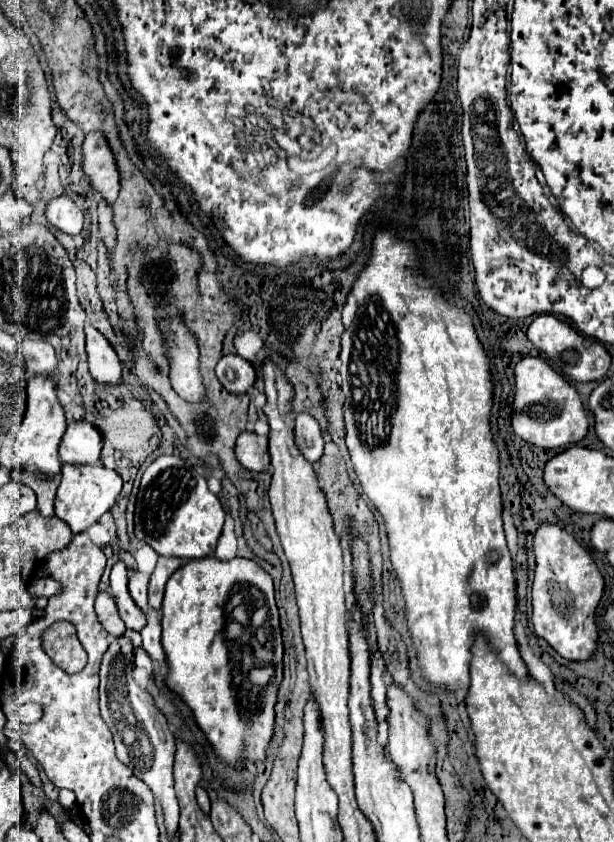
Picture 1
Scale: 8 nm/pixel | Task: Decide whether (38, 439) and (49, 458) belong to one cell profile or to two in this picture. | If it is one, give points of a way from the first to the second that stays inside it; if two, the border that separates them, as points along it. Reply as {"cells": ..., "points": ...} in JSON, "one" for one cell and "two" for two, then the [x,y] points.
{"cells":"one","points":[[41,450]]}

